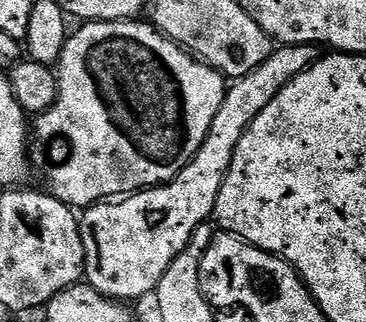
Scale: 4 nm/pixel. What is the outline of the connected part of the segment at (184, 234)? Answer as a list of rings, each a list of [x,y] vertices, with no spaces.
[[[285,44],[277,49],[277,52],[276,49],[269,51],[268,57],[254,66],[250,74],[237,76],[227,85],[222,106],[218,106],[218,114],[214,114],[214,122],[210,122],[210,130],[202,146],[173,180],[83,209],[79,217],[84,251],[83,279],[91,288],[117,302],[133,302],[132,300],[140,300],[143,296],[151,297],[155,293],[170,262],[174,262],[174,258],[178,258],[180,251],[190,242],[192,231],[215,213],[218,190],[222,190],[222,182],[230,170],[234,150],[238,142],[242,142],[242,134],[246,134],[250,122],[254,122],[254,118],[258,118],[258,114],[262,114],[262,110],[270,106],[270,102],[274,102],[276,95],[290,82],[294,82],[294,78],[298,78],[298,74],[305,72],[322,56],[321,49],[314,44]]]

